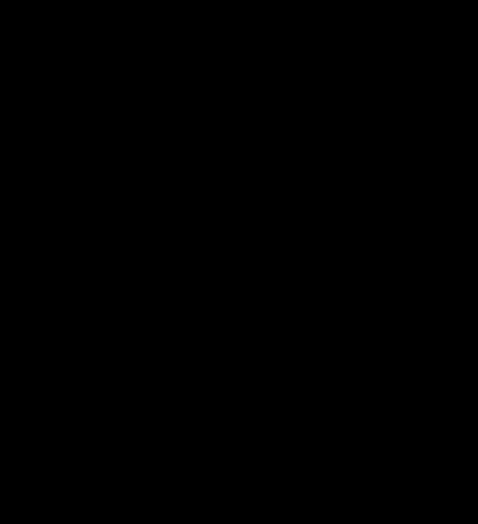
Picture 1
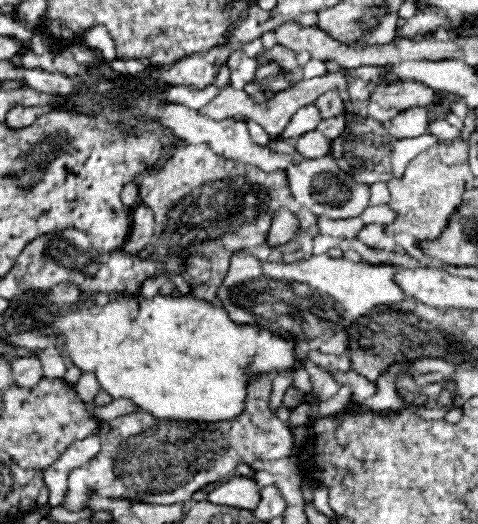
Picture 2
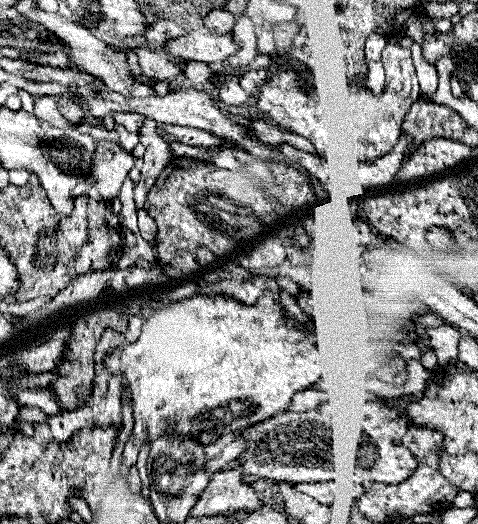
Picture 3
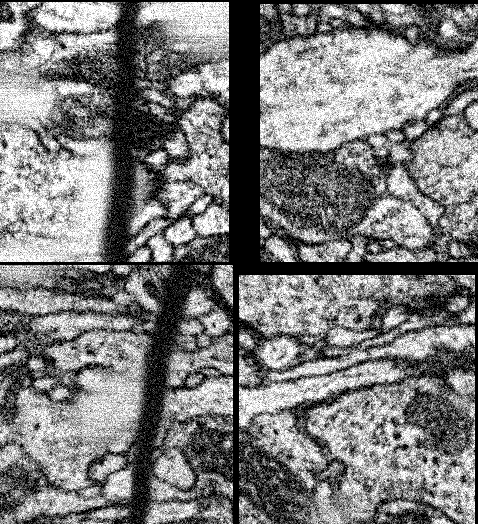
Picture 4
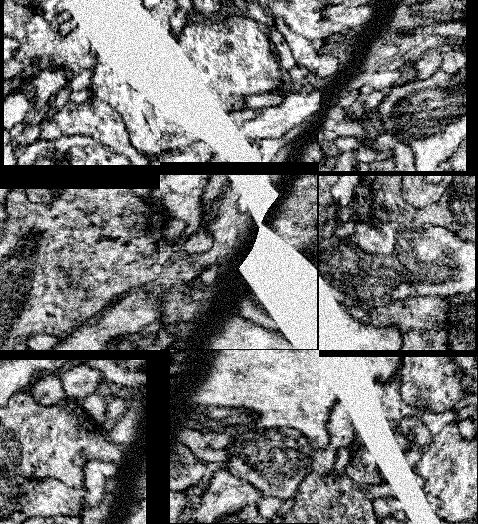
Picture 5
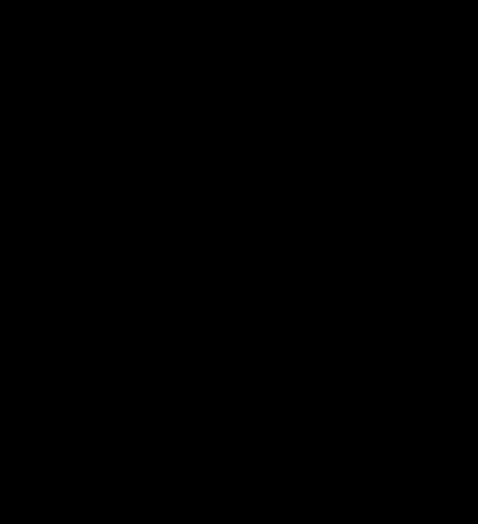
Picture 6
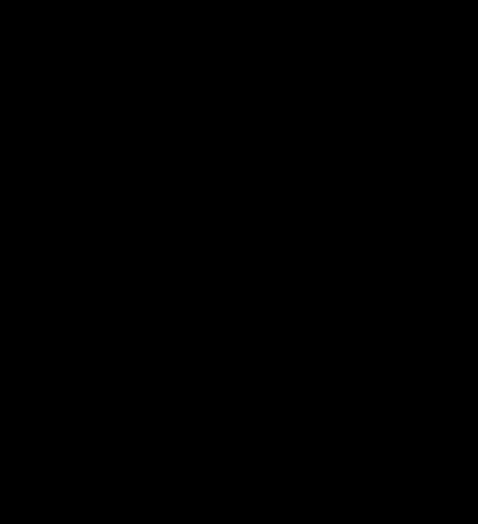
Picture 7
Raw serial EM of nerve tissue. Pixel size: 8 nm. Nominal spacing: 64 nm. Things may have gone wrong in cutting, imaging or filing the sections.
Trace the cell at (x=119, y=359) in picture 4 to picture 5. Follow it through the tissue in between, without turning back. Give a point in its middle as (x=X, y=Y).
(x=430, y=63)

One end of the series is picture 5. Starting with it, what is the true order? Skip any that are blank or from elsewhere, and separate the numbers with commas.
5, 3, 2, 4

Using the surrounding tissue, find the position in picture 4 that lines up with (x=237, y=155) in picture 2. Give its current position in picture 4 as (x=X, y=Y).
(x=220, y=407)

